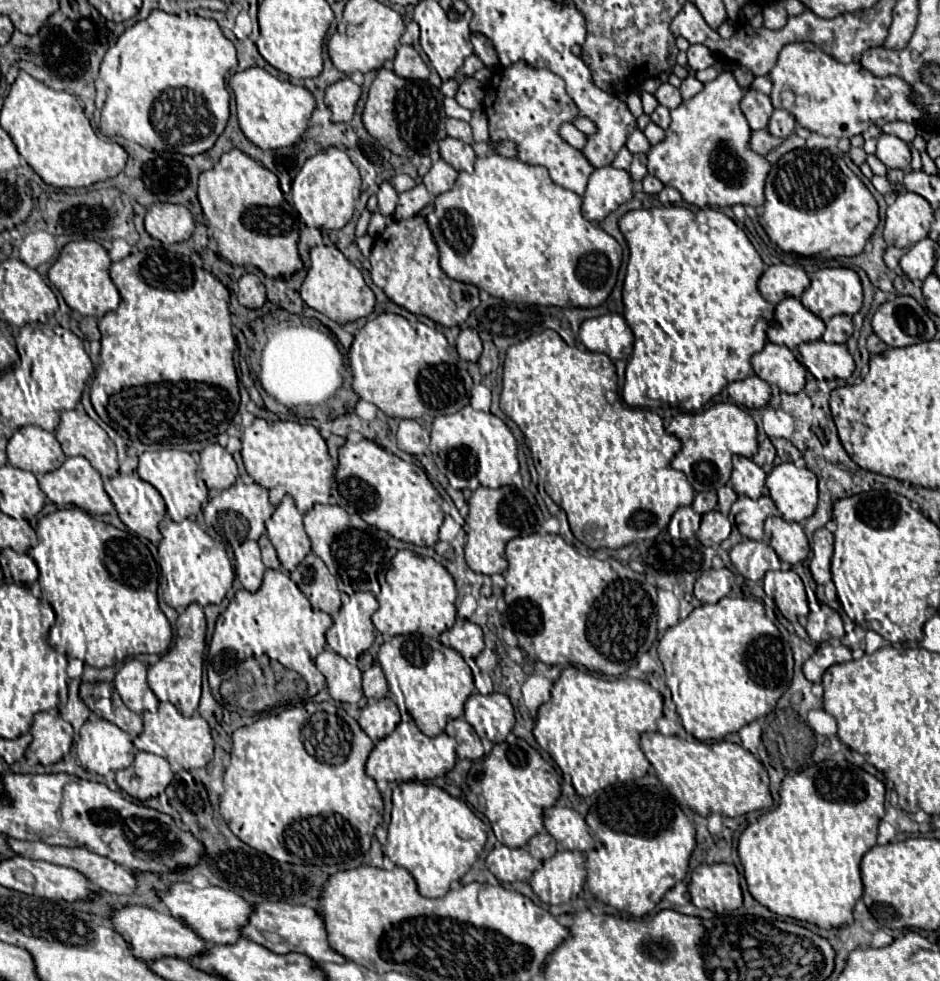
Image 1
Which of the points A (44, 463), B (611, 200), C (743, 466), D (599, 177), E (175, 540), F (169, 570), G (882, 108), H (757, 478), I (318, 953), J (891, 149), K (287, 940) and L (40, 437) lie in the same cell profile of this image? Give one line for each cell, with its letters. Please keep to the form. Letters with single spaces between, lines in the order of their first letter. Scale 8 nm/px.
A L
B D
C H
E F
G
I K
J

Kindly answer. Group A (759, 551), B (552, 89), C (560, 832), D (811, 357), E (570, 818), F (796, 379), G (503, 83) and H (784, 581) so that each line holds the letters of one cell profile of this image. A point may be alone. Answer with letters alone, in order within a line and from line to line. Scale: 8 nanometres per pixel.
A
B G
C E
D
F
H

